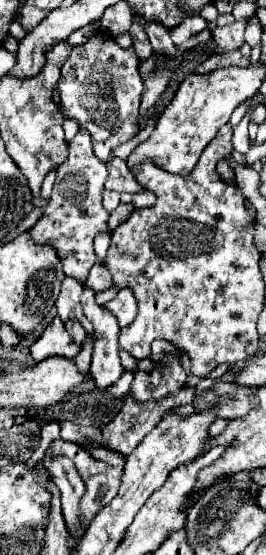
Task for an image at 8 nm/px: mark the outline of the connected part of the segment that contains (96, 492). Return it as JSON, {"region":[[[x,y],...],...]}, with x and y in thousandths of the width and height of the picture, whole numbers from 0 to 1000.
{"region":[[[301,798],[301,805],[323,809],[323,816],[338,823],[406,838],[398,852],[308,863],[323,888],[308,892],[308,899],[293,906],[293,939],[301,939],[308,957],[323,957],[323,950],[346,942],[353,928],[436,895],[474,823],[451,813],[429,813],[383,798]]]}

